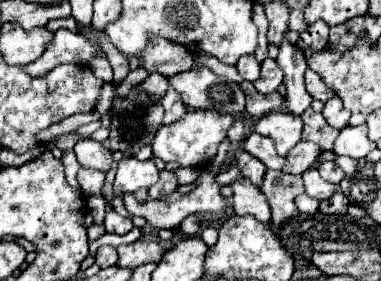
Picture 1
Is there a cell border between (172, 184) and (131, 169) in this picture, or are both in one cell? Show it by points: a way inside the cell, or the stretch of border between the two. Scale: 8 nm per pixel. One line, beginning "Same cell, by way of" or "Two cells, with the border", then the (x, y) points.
Two cells, with the border (148, 189), (154, 186), (154, 184), (158, 183), (159, 172)

